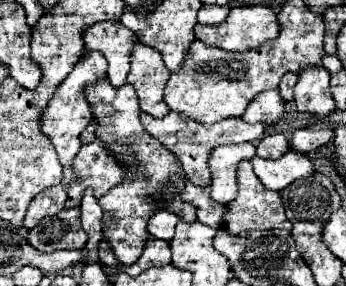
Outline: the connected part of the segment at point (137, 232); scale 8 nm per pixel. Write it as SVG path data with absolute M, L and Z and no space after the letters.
M108 78L96 82L96 86L88 86L86 90L88 104L92 106L92 118L96 120L96 138L104 144L104 148L126 168L122 184L114 186L104 194L98 202L102 206L102 234L104 240L112 246L114 256L120 264L134 264L148 238L148 220L156 210L168 210L176 214L184 222L196 222L196 206L184 202L180 198L184 190L186 174L180 166L180 160L164 148L162 142L152 138L140 124L140 106L134 88L126 82L120 88L114 88Z

